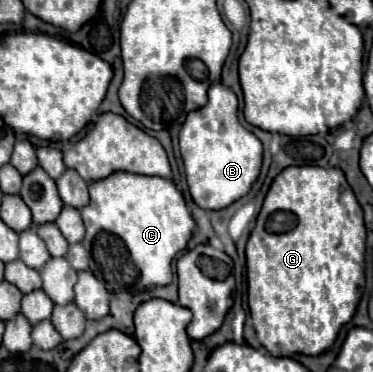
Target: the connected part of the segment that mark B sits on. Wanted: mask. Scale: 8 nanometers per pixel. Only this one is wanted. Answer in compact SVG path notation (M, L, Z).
M213 83L209 87L209 101L205 107L187 113L179 133L179 147L189 193L201 209L223 209L231 205L251 189L261 171L261 141L239 123L237 97L223 83Z

